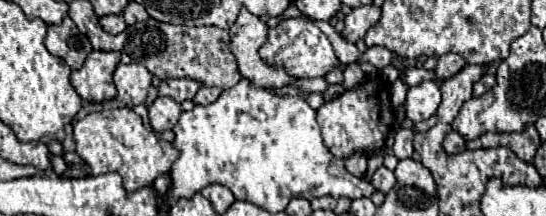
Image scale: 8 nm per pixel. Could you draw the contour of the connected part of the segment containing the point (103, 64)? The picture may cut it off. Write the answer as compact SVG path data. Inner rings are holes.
M93 50L83 68L71 74L71 86L75 92L89 102L103 102L115 98L117 90L113 84L113 72L119 64L119 52Z

